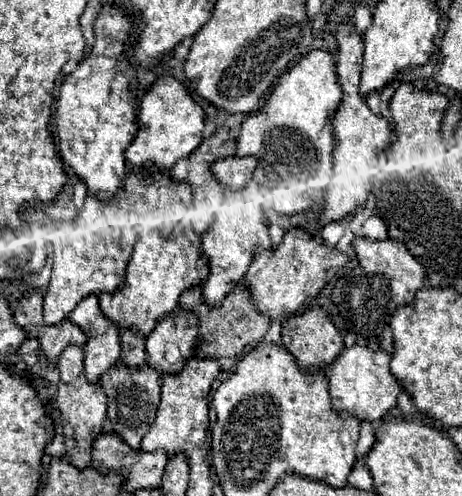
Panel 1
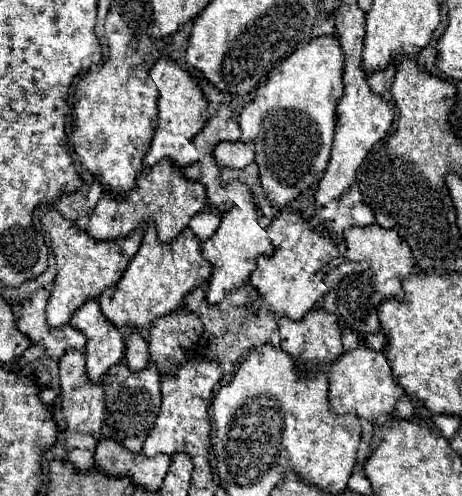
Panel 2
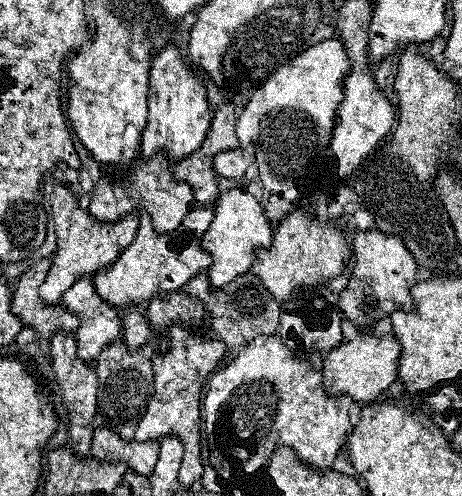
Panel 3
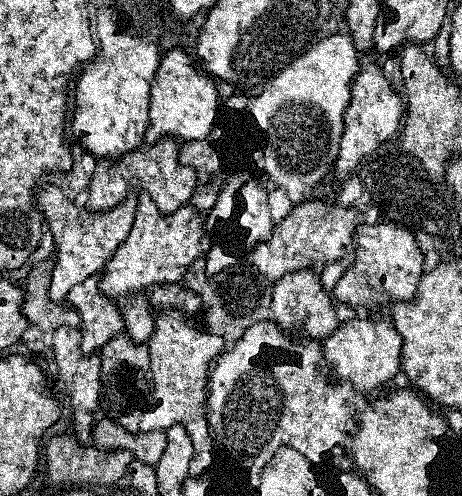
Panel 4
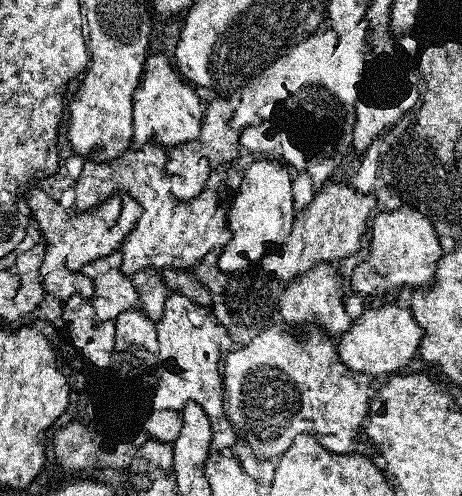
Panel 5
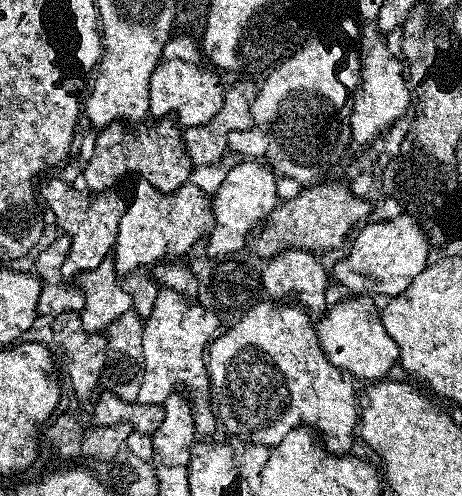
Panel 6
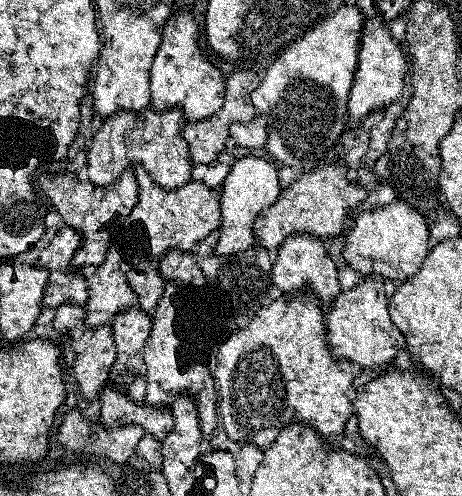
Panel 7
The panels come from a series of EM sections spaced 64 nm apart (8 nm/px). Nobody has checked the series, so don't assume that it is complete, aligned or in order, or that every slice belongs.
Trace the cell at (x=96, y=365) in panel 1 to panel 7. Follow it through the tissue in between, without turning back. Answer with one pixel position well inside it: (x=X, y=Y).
(x=108, y=292)

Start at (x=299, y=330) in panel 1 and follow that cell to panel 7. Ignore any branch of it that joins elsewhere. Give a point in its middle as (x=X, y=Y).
(x=303, y=262)

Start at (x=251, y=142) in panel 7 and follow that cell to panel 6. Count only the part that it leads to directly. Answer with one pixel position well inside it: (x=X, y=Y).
(x=254, y=143)

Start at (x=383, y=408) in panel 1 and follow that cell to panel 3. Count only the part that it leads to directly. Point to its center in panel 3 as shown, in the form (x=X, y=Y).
(x=365, y=367)

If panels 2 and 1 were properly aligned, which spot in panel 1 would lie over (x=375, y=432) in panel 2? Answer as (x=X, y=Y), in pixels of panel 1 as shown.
(x=375, y=421)

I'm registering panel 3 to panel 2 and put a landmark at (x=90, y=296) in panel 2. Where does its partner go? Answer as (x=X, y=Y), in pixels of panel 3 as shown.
(x=83, y=281)

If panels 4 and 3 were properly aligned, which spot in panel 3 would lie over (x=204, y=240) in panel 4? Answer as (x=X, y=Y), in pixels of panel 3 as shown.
(x=206, y=248)

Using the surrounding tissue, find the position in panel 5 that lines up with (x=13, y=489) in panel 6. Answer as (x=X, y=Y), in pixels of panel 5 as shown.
(x=23, y=494)

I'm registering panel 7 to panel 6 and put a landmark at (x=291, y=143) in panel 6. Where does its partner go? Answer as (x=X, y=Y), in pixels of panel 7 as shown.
(x=287, y=139)

